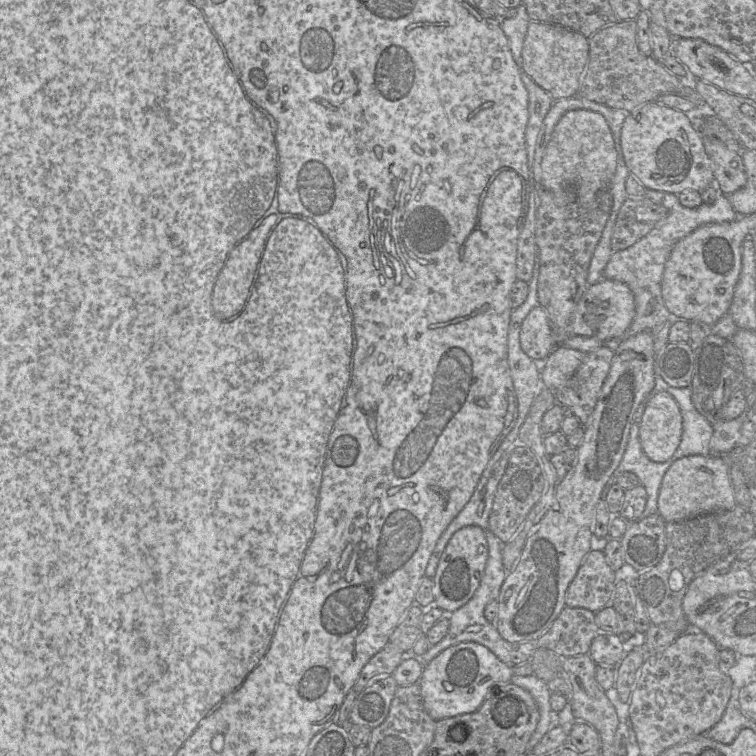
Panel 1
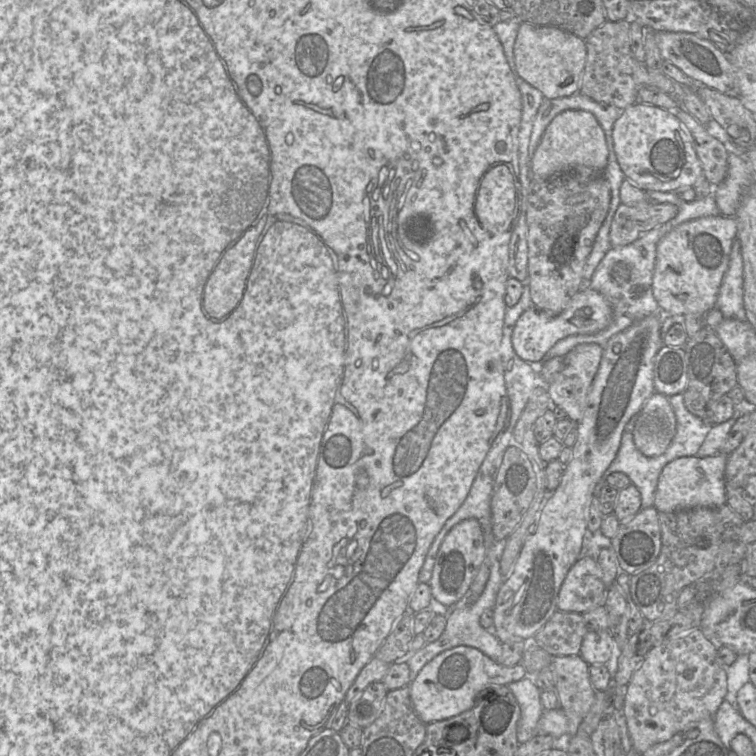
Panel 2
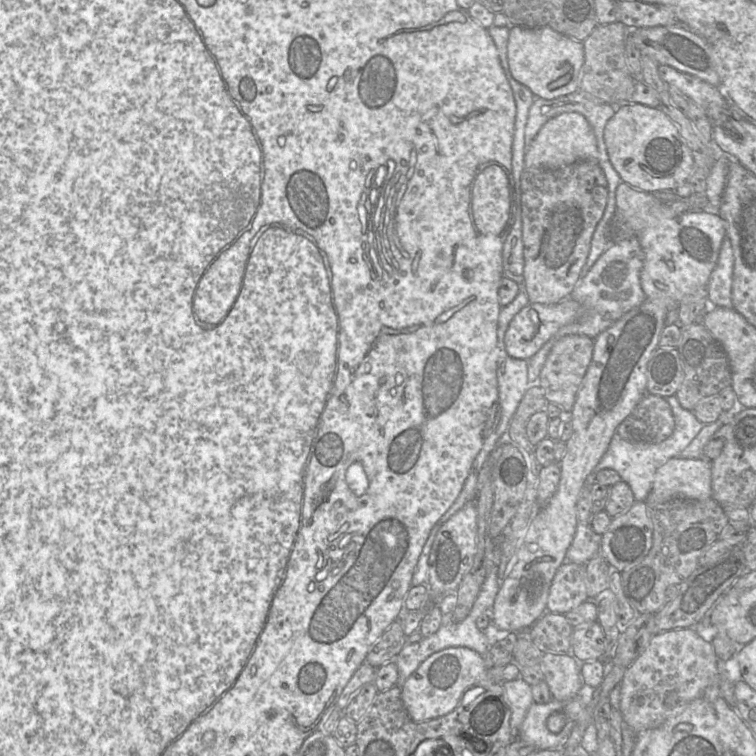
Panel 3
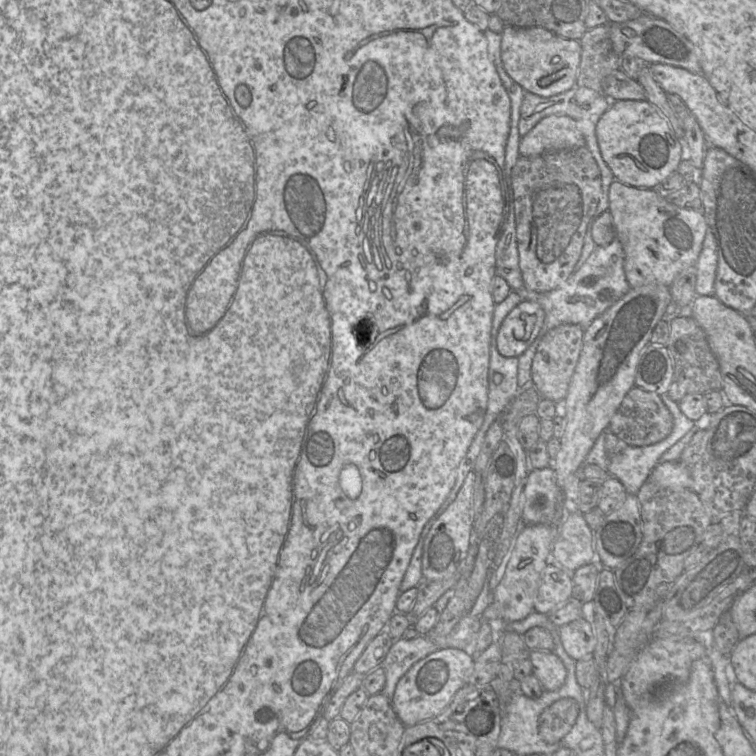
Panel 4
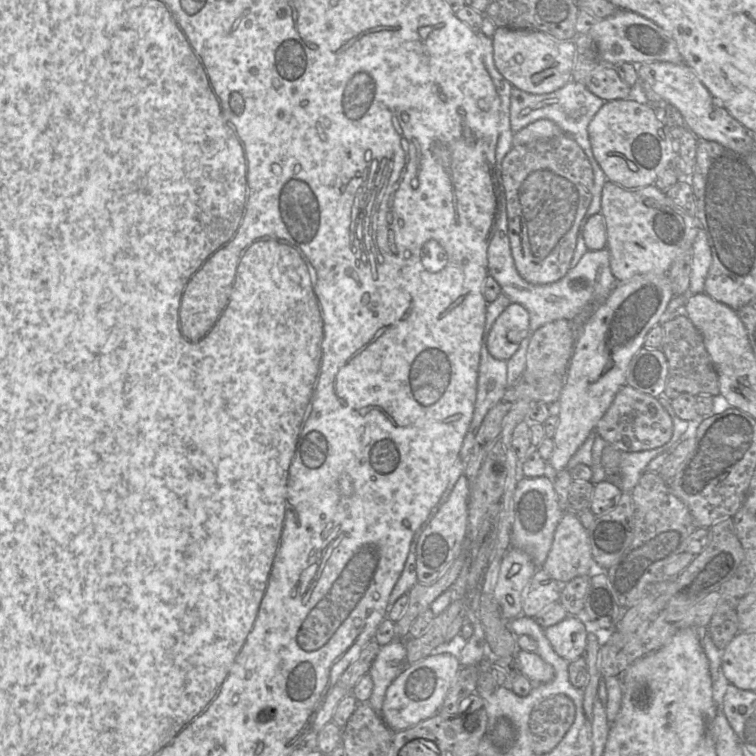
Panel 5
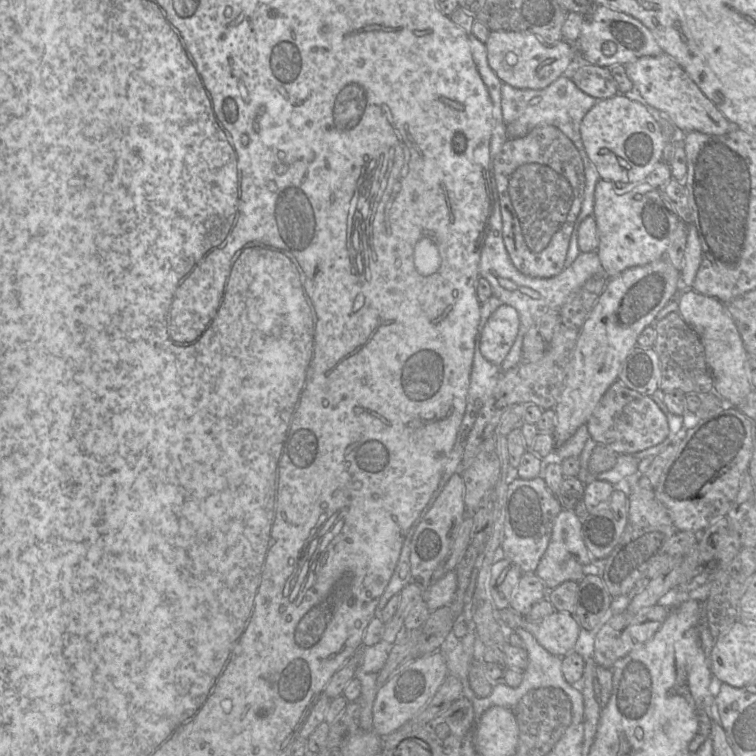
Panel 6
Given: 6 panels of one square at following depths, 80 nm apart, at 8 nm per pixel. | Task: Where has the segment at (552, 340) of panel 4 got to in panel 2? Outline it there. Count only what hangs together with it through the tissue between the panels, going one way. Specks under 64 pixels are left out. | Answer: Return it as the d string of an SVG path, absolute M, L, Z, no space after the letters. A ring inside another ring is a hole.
M596 343L577 345L564 356L565 366L553 381L545 385L553 403L561 407L573 422L578 422L583 415L588 392L598 371L603 347Z

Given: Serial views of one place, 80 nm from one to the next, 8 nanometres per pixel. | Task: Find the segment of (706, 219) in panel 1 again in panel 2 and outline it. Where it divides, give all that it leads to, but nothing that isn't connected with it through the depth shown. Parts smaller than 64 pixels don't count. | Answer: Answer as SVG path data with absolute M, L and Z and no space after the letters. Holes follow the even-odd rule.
M645 191L647 200L654 203L671 203L677 206L676 216L669 221L651 229L632 243L621 246L611 247L595 269L592 278L588 283L584 282L584 287L589 287L601 295L610 303L613 316L607 328L594 334L589 335L571 335L559 340L545 355L542 362L555 356L564 357L569 351L577 345L596 343L605 346L607 341L615 334L631 326L634 322L639 321L649 315L659 314L661 312L652 293L652 278L656 259L656 247L658 242L668 232L676 226L690 220L707 216L720 215L716 205L713 192L703 199L695 199L686 202L679 199L672 192Z

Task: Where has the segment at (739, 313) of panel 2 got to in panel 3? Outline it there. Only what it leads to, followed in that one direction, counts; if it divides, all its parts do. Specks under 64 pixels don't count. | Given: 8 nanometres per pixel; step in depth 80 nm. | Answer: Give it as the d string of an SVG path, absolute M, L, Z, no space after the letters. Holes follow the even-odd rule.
M725 237L716 267L712 271L706 287L706 297L712 307L733 309L731 301L732 274L733 253L730 240Z

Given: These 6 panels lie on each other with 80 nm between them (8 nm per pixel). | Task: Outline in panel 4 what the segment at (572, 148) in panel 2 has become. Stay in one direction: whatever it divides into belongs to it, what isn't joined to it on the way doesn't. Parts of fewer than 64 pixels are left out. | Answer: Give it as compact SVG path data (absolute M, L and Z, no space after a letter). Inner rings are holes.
M550 115L541 119L520 138L519 153L530 157L584 146L584 137L572 118Z

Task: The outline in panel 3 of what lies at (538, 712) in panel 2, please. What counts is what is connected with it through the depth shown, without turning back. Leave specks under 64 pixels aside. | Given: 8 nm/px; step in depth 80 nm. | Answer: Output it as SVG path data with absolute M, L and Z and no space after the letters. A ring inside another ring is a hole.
M523 679L503 682L507 703L511 710L511 730L514 732L514 740L518 739L519 728L530 706L534 703L531 685Z

